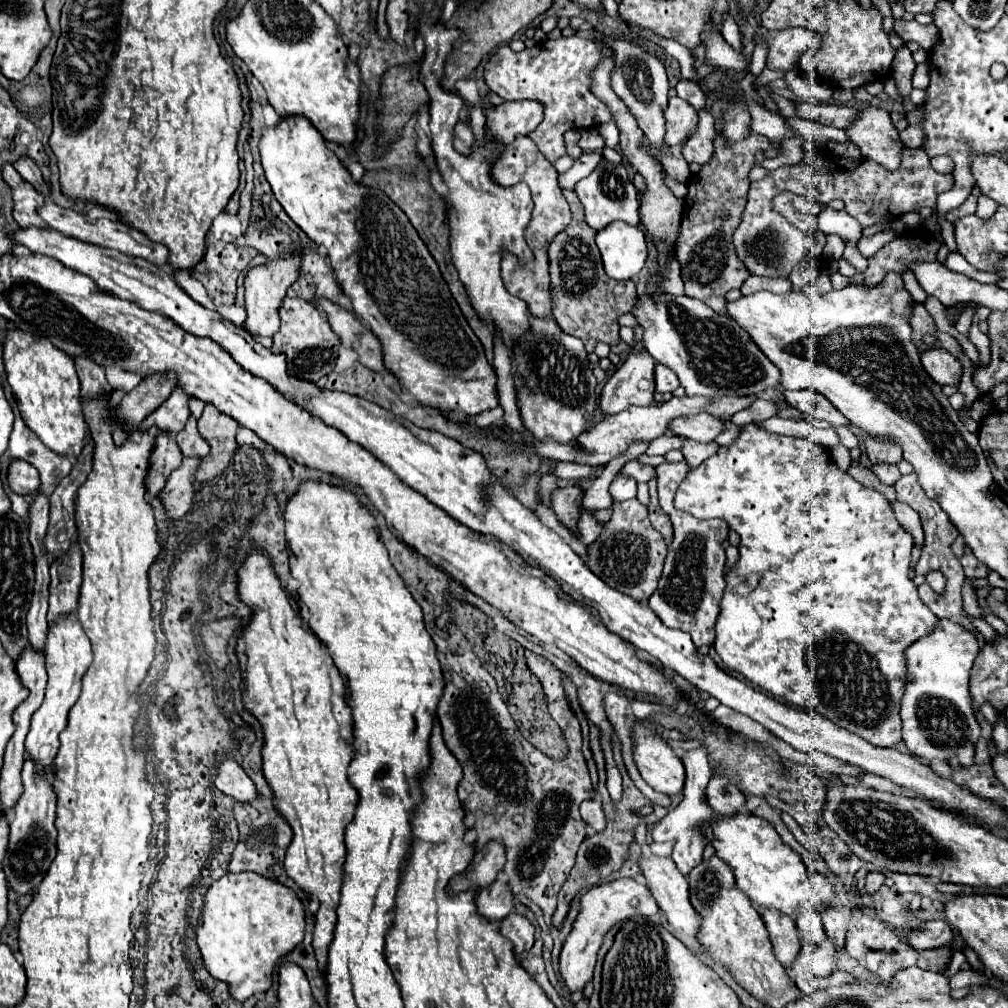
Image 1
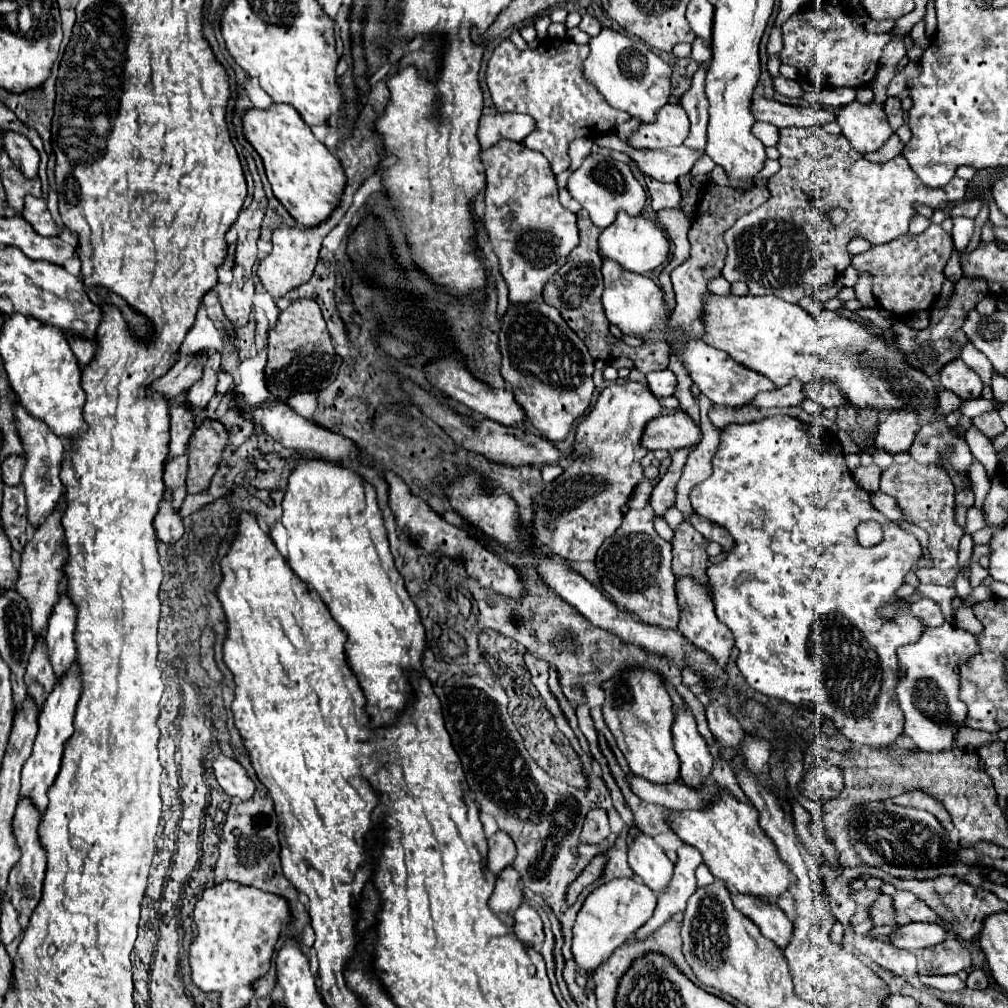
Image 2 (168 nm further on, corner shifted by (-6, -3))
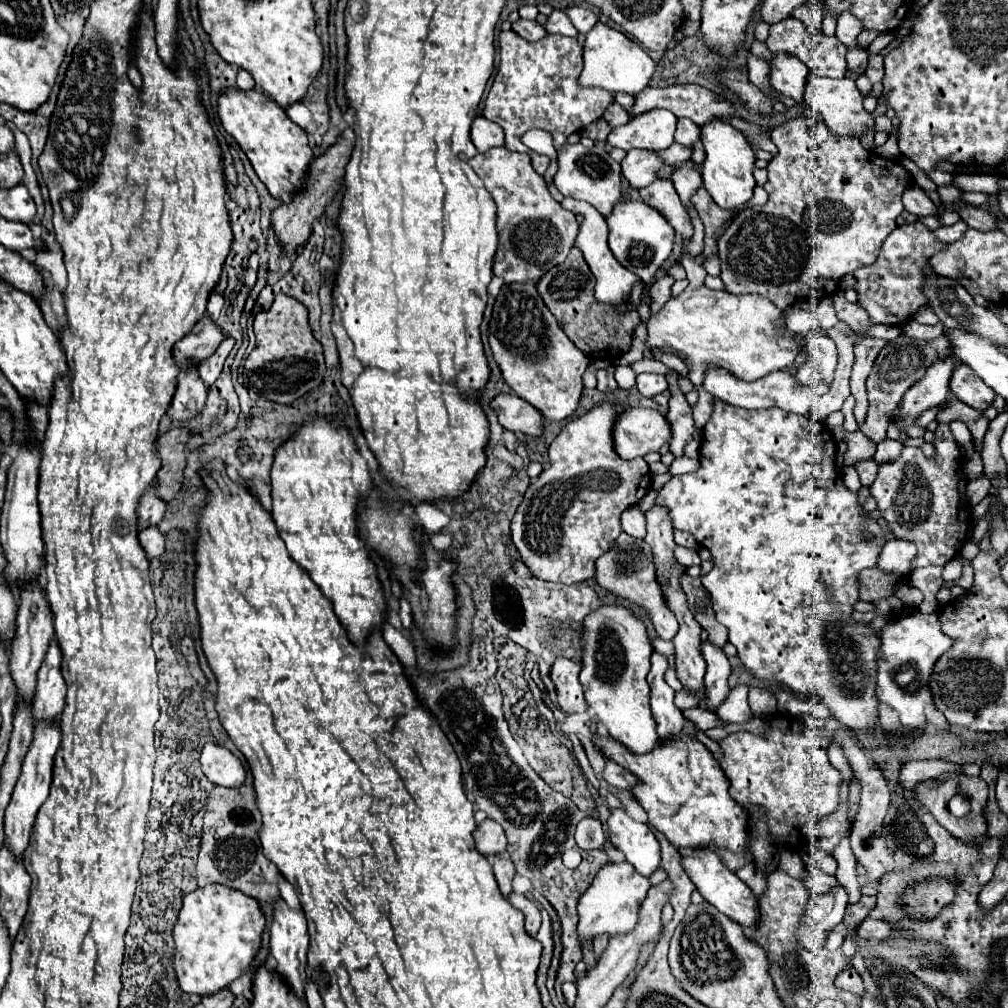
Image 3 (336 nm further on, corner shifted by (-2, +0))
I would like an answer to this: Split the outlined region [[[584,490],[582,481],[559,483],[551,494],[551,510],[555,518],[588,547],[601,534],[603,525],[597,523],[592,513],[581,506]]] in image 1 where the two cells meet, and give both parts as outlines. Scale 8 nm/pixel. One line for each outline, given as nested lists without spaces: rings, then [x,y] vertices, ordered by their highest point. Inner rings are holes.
[[[568,481],[559,483],[551,494],[551,510],[555,518],[574,535],[578,534],[577,523],[584,513],[580,503],[584,490],[582,481]]]
[[[584,509],[584,513],[581,513],[579,523],[577,523],[576,537],[578,541],[588,547],[594,540],[601,534],[603,525],[597,523],[597,519],[593,517],[592,513],[587,509]]]

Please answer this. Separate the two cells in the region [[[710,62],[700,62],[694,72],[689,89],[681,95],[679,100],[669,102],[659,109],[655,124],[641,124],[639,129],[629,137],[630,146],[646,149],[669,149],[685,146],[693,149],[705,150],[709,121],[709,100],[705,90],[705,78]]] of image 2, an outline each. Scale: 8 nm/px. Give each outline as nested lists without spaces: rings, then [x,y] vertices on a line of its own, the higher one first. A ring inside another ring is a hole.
[[[700,62],[694,72],[689,89],[679,98],[679,102],[686,109],[689,116],[690,132],[685,146],[693,149],[705,150],[709,121],[709,100],[705,90],[705,78],[710,62]]]
[[[675,100],[659,109],[655,124],[641,124],[629,142],[633,148],[669,149],[683,145],[689,132],[686,109]]]

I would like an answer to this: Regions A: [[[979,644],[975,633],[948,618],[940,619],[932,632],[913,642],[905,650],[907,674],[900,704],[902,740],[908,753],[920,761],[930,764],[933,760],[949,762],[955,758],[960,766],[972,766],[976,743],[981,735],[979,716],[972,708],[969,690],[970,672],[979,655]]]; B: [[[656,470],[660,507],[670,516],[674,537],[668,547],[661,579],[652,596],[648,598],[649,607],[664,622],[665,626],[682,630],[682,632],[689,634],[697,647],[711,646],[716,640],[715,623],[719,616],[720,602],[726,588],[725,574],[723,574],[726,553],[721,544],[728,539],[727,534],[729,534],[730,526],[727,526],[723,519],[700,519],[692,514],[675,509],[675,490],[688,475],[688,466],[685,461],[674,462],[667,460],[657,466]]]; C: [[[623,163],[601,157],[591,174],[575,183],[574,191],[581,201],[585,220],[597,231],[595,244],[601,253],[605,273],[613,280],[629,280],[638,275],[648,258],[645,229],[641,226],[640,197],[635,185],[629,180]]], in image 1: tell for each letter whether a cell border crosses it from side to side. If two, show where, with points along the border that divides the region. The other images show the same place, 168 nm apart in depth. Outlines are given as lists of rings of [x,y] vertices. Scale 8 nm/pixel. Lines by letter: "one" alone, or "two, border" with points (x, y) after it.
A: one
B: one
C: two, border (640, 225), (631, 225), (622, 220), (614, 220), (597, 231)

